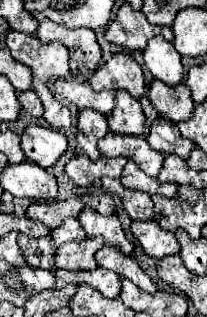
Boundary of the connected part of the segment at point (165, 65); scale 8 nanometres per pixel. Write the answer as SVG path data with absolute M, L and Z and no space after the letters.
M154 36L152 40L148 40L148 46L142 54L146 68L156 80L166 82L168 86L176 86L182 82L184 68L180 62L180 54L162 36Z

